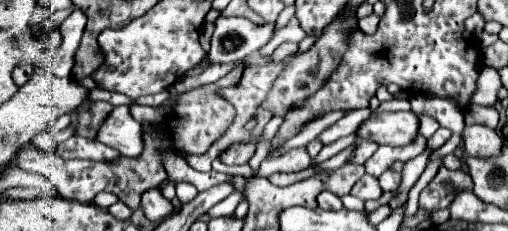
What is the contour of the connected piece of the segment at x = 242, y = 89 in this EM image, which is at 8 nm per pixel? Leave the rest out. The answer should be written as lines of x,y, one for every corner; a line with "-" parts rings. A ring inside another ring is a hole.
283,62
283,64
267,64
267,66
247,66
245,72
243,72
243,78
241,78
241,82
239,82
239,86
219,90
221,98
227,100
229,104
233,104
233,108
235,108
235,118
233,118
233,122
229,124
229,128
225,130
225,134
223,134
205,154
186,155
185,160
187,160
187,164
195,166
195,170
199,170
199,172
209,172
209,170
212,170
213,160
215,160
229,144
233,144
233,142
237,142
237,140
253,140
253,138
259,136
259,132
263,130
263,124
267,124
267,122
271,120
271,116
269,116
267,112
263,112
263,110
259,108
259,104
265,100
269,88
271,88
271,84
273,84
273,80
275,80
277,74
285,68
285,64
287,64
287,62
-
251,118
255,118
257,122
263,122
263,124
257,126
257,128
253,128
253,130
247,130
245,124
247,124

